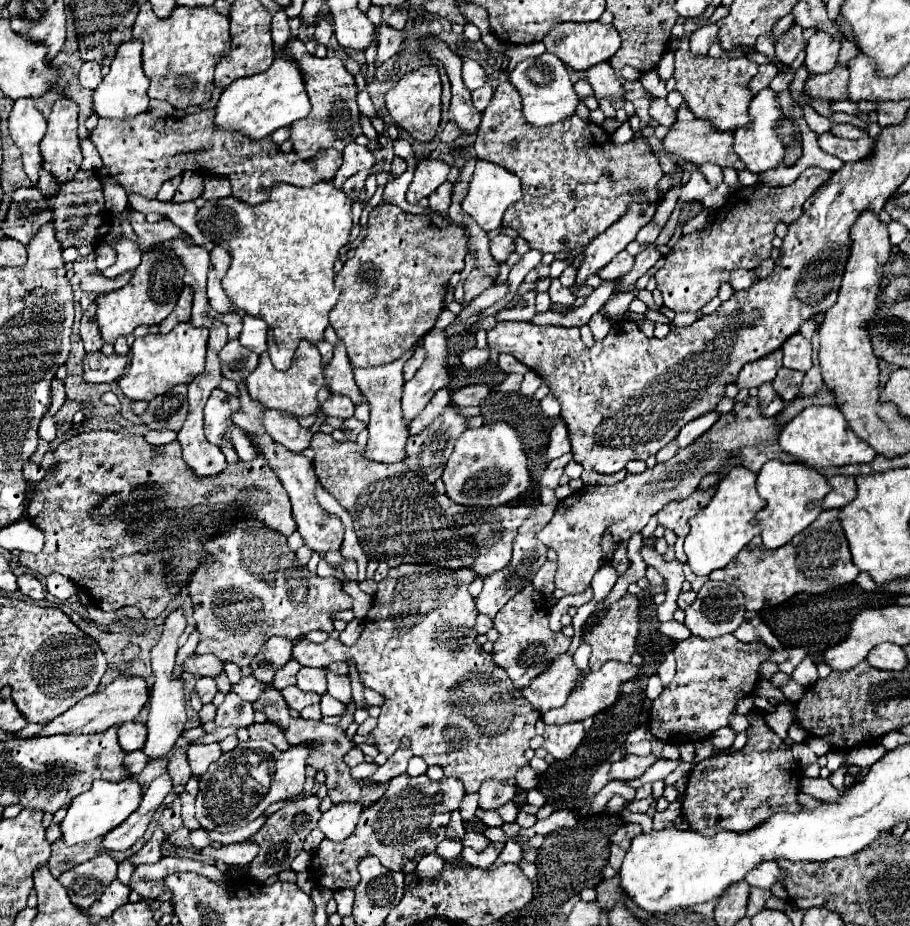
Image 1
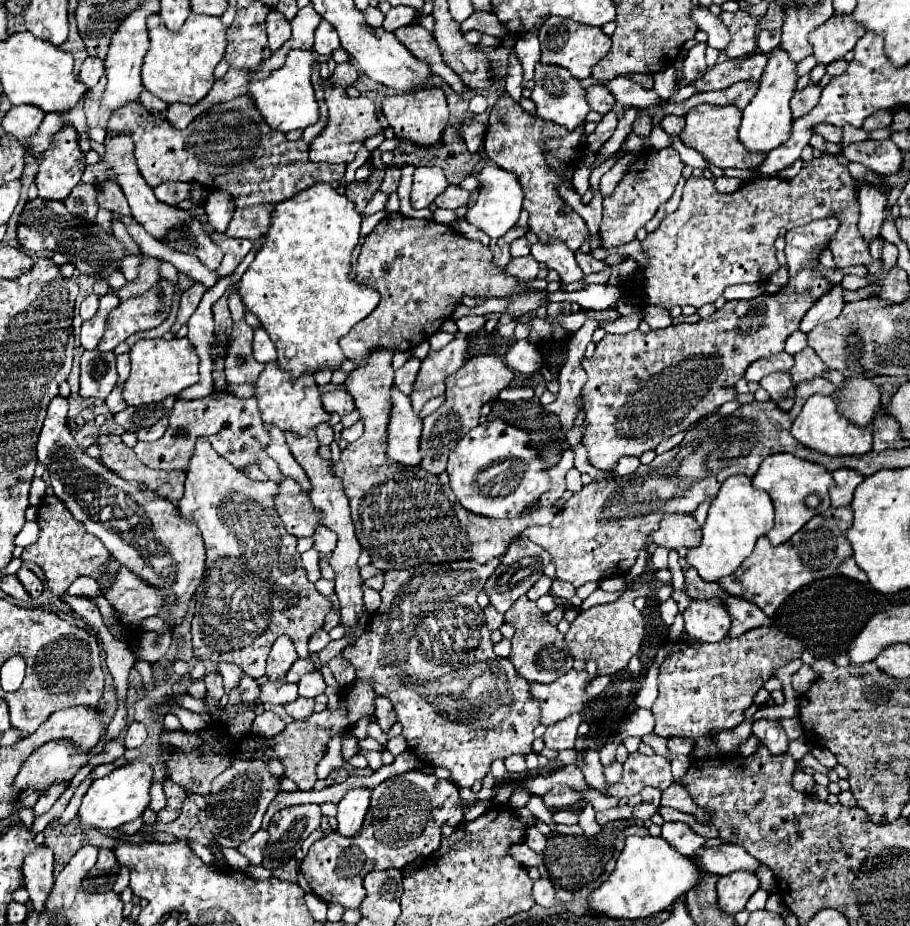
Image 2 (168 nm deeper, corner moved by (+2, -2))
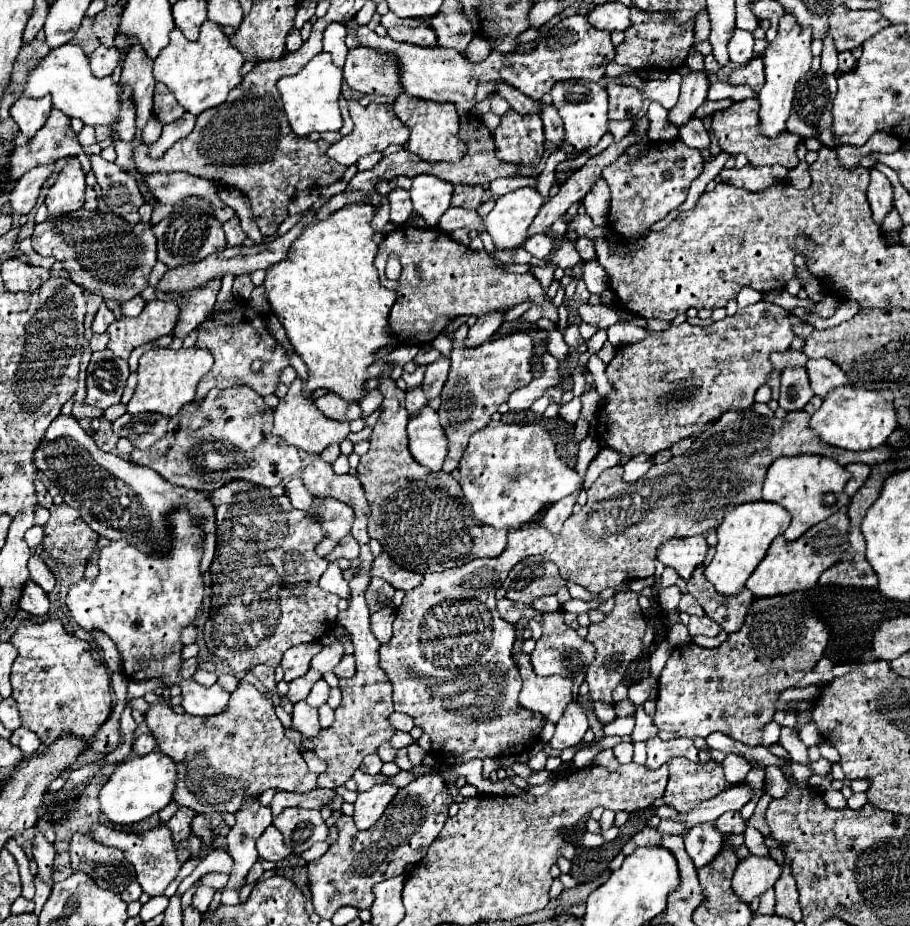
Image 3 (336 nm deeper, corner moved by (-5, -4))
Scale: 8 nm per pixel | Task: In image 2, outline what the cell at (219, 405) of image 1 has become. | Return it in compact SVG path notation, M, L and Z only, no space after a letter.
M217 390L207 398L184 400L177 398L173 412L169 414L169 428L157 442L137 442L137 458L157 470L183 470L187 472L189 460L193 455L199 436L207 436L211 446L219 456L229 460L237 470L249 464L257 464L257 454L269 446L269 432L263 428L263 420L257 408L257 400L241 400L225 390Z

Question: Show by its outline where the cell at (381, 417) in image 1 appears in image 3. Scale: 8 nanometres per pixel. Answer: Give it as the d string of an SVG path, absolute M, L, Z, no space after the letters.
M424 406L416 416L410 416L408 448L418 464L438 472L446 458L446 446L448 442L438 422L438 414L430 406Z

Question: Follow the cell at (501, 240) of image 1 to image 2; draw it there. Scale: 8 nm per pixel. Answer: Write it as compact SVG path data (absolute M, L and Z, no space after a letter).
M517 238L517 240L513 240L513 244L511 244L511 256L513 256L513 258L517 258L517 256L527 256L529 250L531 250L531 246L529 246L527 238Z

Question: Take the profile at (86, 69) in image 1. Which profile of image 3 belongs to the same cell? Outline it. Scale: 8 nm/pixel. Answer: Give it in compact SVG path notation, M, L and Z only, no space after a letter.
M98 46L98 48L92 52L92 56L90 56L92 74L94 74L96 78L110 76L118 64L120 64L120 58L118 58L118 50L116 50L116 48Z

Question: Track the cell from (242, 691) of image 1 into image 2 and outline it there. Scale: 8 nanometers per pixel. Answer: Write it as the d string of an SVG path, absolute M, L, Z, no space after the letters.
M281 680L281 682L267 682L261 686L261 698L259 702L265 704L289 704L293 700L297 700L299 694L297 694L297 684L291 684L287 680Z

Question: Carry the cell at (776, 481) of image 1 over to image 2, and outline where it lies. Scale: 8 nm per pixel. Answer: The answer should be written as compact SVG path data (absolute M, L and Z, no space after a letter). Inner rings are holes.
M771 454L761 462L757 474L753 476L753 486L765 490L771 496L775 506L775 528L767 536L773 544L783 544L795 532L799 532L815 514L821 514L831 506L829 488L833 486L833 476L827 472L827 468L821 468L821 464L801 460L799 456ZM811 496L817 498L817 506L809 506Z

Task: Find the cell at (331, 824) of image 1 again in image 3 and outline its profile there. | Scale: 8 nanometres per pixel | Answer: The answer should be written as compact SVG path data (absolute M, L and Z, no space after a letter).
M378 784L370 788L368 792L358 794L358 800L354 802L354 824L358 830L368 830L376 824L388 802L394 798L398 788L392 784Z

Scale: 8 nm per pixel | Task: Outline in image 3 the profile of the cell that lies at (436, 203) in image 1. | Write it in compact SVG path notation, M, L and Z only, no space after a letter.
M454 186L452 206L476 210L482 204L482 194L484 194L482 186Z

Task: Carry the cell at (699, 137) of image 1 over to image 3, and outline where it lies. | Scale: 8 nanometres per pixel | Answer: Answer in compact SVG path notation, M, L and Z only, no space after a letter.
M748 98L742 102L734 102L728 110L712 114L712 132L720 140L722 152L726 152L730 156L744 154L748 158L750 166L756 166L756 168L758 166L774 166L774 164L780 164L786 168L796 168L800 162L796 158L796 144L800 142L800 136L784 132L784 138L780 138L776 142L768 142L768 138L762 138L760 130L756 130L758 108L760 108L760 104L756 102L756 98Z

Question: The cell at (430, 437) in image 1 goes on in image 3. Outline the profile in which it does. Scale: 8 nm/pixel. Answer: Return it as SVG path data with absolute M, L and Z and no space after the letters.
M460 326L454 334L454 350L452 350L452 366L448 374L448 382L440 394L442 406L438 410L440 424L444 428L446 440L448 440L448 456L444 460L442 470L452 472L468 444L468 438L486 426L490 422L490 416L498 410L500 404L508 400L508 396L520 388L526 386L532 380L532 338L524 332L514 332L498 340L488 340L484 346L478 346L476 350L464 350L462 342L468 334L468 326Z

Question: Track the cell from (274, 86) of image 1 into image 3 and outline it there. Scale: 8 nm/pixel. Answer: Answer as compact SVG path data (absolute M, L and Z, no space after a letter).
M328 52L316 54L298 74L284 76L278 80L276 86L282 96L284 112L296 136L308 136L310 132L326 132L342 128L342 116L338 110L340 84L342 84L342 68L336 68L332 64Z

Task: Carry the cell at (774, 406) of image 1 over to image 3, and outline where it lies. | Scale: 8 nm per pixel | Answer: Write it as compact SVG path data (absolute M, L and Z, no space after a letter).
M804 368L798 370L784 370L780 380L780 398L778 404L790 412L790 410L802 410L810 400L814 392L808 382L808 374Z

